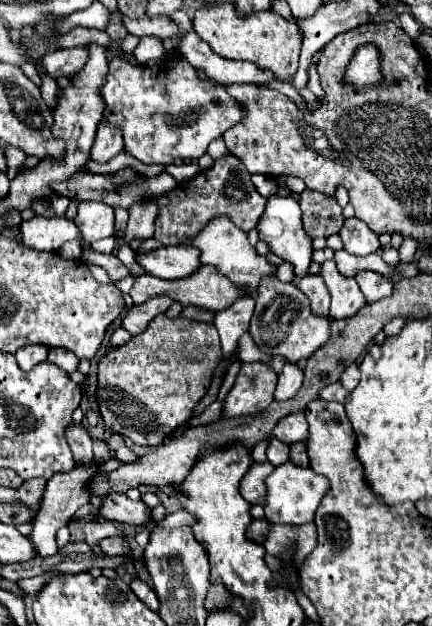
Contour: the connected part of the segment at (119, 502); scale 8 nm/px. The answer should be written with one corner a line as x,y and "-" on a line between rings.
126,494
104,496
100,516
112,522
140,526
150,520
150,508
144,502
134,502

